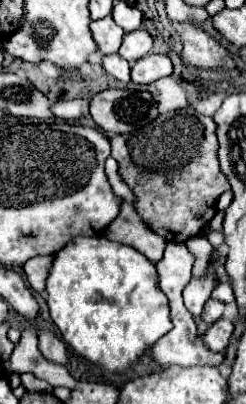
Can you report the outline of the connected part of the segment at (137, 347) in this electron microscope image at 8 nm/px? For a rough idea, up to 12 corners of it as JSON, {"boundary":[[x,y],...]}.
{"boundary":[[106,236],[54,254],[46,304],[124,370],[170,330],[156,266]]}

